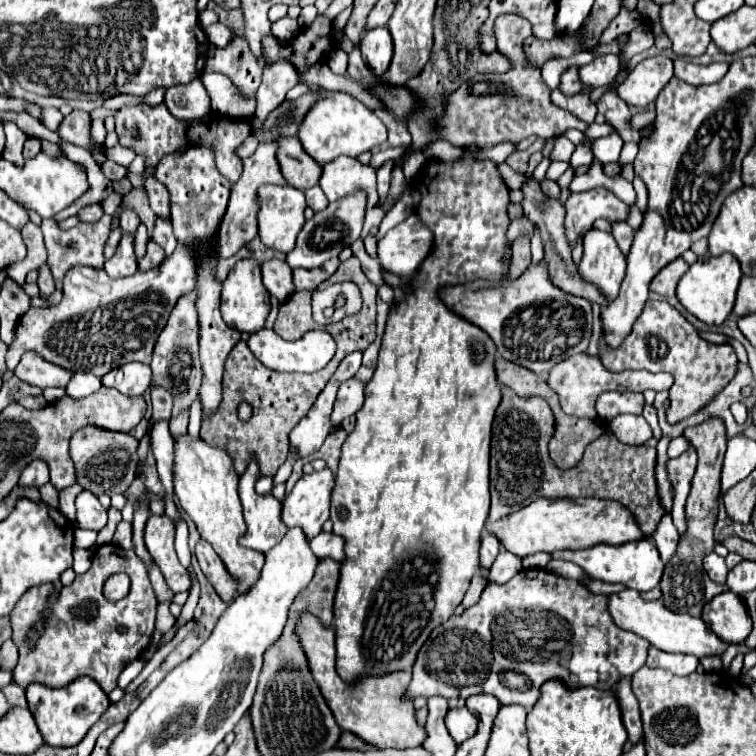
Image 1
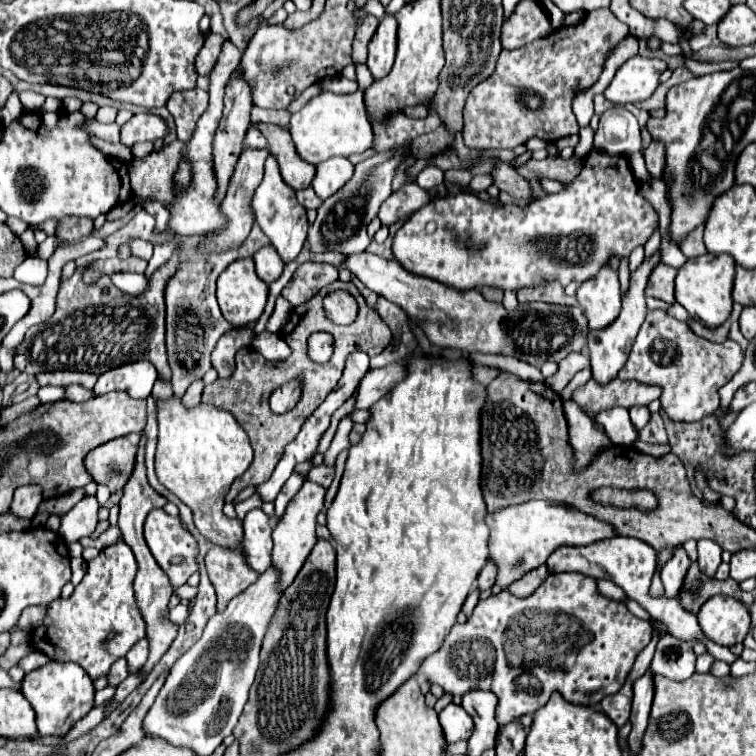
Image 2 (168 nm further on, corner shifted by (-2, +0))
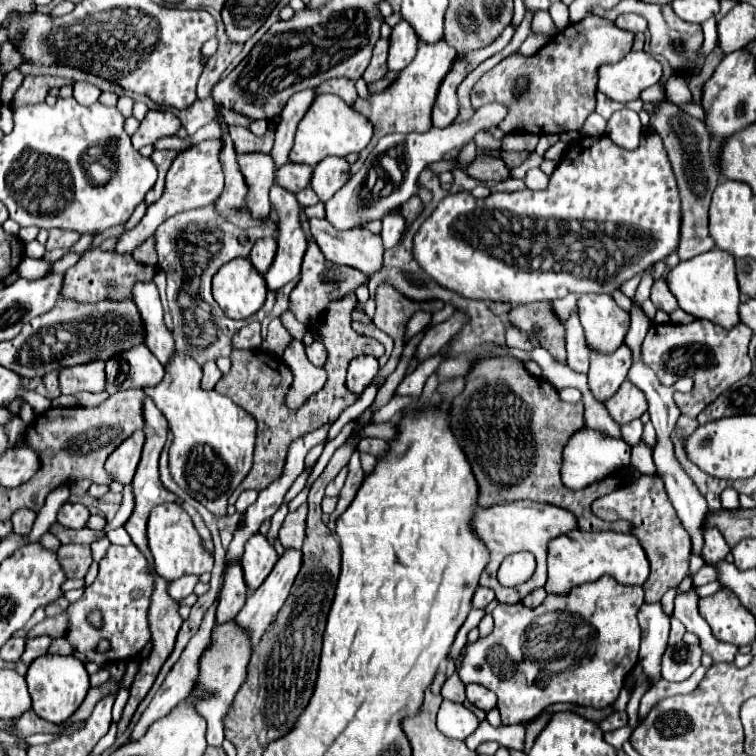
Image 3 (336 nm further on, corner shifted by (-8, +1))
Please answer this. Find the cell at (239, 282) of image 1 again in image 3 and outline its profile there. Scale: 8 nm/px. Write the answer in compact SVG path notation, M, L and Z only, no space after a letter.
M232 259L214 275L212 293L230 319L246 319L264 305L268 287L250 259Z

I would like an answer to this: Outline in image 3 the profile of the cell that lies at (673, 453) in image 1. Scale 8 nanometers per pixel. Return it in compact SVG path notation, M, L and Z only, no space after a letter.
M733 488L725 489L720 495L723 509L734 510L740 508L739 494Z

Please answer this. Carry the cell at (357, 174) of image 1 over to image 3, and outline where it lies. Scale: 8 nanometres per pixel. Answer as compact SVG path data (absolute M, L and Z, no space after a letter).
M326 157L314 167L312 175L312 189L320 197L322 203L326 203L330 197L340 191L340 187L350 179L350 163L344 157Z

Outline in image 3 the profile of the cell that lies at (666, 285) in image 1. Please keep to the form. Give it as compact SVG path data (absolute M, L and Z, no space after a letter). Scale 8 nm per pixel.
M664 277L656 279L652 285L652 295L650 295L652 303L656 305L656 309L664 309L666 313L672 313L678 309L676 297L672 295L672 291L668 291L668 283Z

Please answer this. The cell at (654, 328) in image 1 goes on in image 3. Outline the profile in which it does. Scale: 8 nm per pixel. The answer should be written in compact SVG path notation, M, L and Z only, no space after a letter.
M698 319L688 325L676 325L676 323L656 325L654 323L648 329L648 335L642 343L640 357L652 371L656 371L660 383L666 387L674 385L674 381L680 379L682 375L690 375L694 379L694 389L690 393L676 393L674 401L680 407L682 415L698 417L714 399L718 399L736 381L740 381L750 373L752 369L752 363L748 357L750 337L752 337L752 331L748 331L744 323L738 323L730 331L706 319Z

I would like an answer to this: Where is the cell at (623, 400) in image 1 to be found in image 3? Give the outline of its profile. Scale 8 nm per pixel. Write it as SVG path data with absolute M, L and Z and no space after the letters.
M640 419L632 421L632 423L626 423L622 427L622 433L624 433L624 441L630 443L630 445L638 445L640 443L640 437L642 437L642 429L644 429L644 423Z

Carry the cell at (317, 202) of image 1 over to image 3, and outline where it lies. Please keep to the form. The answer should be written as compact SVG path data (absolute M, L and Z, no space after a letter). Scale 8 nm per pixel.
M312 187L302 189L300 193L296 193L296 197L298 197L298 201L300 201L302 207L308 207L308 205L316 205L316 203L318 203L318 197L316 197L316 193L312 191Z

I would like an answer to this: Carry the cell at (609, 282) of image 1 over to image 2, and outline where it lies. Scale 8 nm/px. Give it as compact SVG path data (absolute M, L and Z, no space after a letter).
M610 266L602 268L596 278L580 284L576 298L582 312L586 312L588 330L602 330L610 326L622 308L618 274Z

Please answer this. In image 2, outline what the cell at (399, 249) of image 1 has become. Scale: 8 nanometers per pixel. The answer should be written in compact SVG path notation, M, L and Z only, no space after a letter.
M590 150L582 162L580 174L564 184L564 190L556 194L546 194L544 198L532 200L526 206L516 204L494 204L484 202L478 196L460 192L456 196L446 196L428 202L424 208L414 212L408 222L394 236L394 258L418 276L438 280L450 288L470 290L470 288L500 288L500 290L522 290L538 284L568 282L582 284L594 278L604 266L610 264L612 256L618 260L628 258L636 246L644 246L658 226L658 214L652 204L642 196L640 184L630 172L630 162L626 156L610 156L608 152Z

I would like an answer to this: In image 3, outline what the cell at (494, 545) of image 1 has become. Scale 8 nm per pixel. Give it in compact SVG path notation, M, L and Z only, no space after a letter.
M478 587L472 599L472 607L486 607L494 599L494 591L488 587Z

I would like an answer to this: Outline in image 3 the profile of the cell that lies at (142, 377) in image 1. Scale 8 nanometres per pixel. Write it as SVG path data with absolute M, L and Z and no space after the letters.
M134 347L106 361L106 393L114 395L116 391L126 389L146 389L162 381L164 367L150 353L148 347Z

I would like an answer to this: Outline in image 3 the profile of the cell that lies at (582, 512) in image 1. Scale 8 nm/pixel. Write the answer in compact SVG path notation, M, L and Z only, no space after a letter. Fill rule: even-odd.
M514 501L514 503L502 503L502 505L496 505L496 507L488 507L488 509L478 509L476 515L474 515L472 525L474 525L478 537L490 549L490 563L486 565L486 569L484 569L484 573L480 577L480 585L492 587L494 593L496 593L496 599L500 603L518 603L532 589L542 587L546 583L546 551L548 551L548 543L552 539L556 539L558 535L580 529L576 517L570 511L566 511L562 507L556 507L556 505L532 503L532 501ZM518 551L534 553L534 557L538 561L538 567L536 567L534 575L526 583L522 583L518 587L502 587L498 583L498 579L496 579L498 567L508 555L518 553Z

